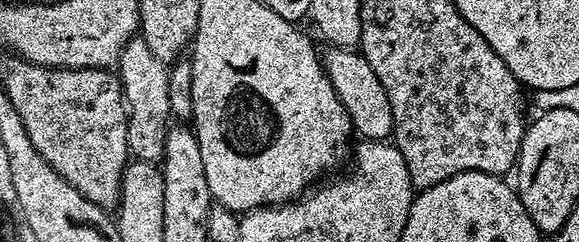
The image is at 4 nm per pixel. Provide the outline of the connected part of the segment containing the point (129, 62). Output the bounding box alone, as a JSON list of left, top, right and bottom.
[119,35,171,163]

